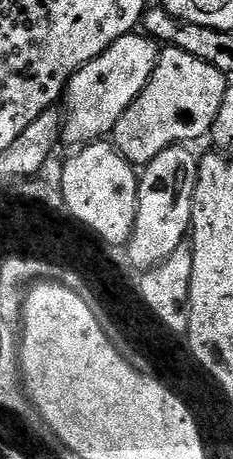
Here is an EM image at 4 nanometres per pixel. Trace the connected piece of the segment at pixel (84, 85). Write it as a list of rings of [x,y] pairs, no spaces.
[[[134,32],[115,40],[99,57],[72,74],[63,95],[64,141],[74,142],[74,147],[80,148],[108,139],[115,124],[119,124],[119,116],[123,116],[143,88],[147,88],[158,57],[158,43],[144,33]]]

